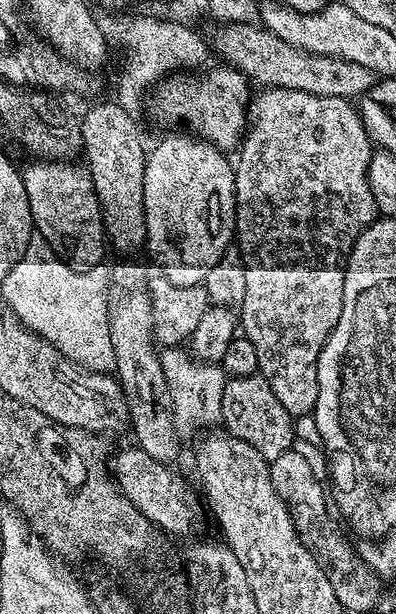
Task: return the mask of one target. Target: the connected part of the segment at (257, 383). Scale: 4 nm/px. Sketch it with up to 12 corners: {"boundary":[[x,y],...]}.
{"boundary":[[261,375],[229,378],[225,432],[260,455],[291,452],[295,418]]}

